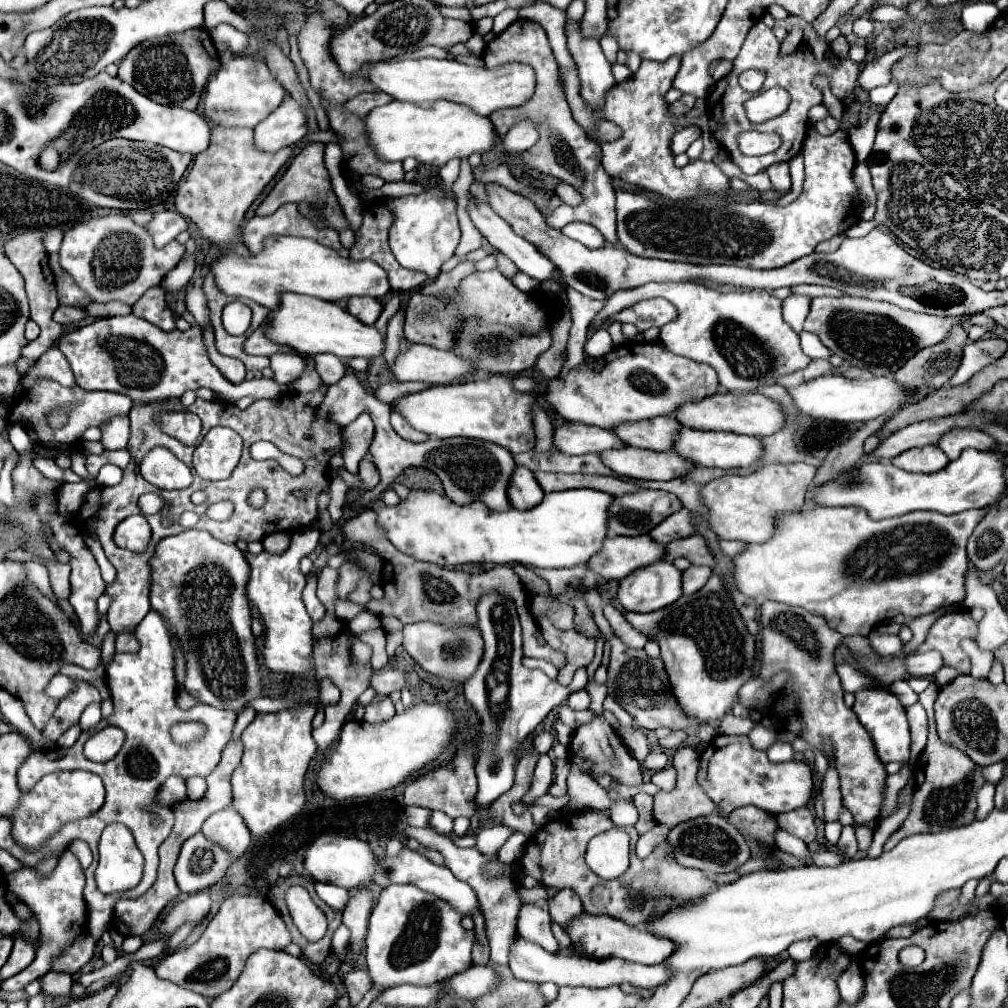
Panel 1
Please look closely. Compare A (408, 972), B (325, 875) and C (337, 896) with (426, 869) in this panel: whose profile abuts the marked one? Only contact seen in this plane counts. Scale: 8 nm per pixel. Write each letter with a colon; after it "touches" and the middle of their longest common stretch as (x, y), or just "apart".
A: touches (427, 892)
B: touches (375, 871)
C: apart

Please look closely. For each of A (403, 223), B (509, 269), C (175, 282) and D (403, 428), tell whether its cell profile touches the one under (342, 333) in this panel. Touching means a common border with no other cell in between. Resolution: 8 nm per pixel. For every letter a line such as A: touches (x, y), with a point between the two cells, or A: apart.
A: apart
B: apart
C: apart
D: apart

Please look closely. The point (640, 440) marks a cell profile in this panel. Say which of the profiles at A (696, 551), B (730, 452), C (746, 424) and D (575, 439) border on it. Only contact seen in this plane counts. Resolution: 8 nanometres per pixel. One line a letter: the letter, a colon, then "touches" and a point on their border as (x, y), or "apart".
A: apart
B: touches (676, 436)
C: touches (678, 420)
D: touches (620, 437)

